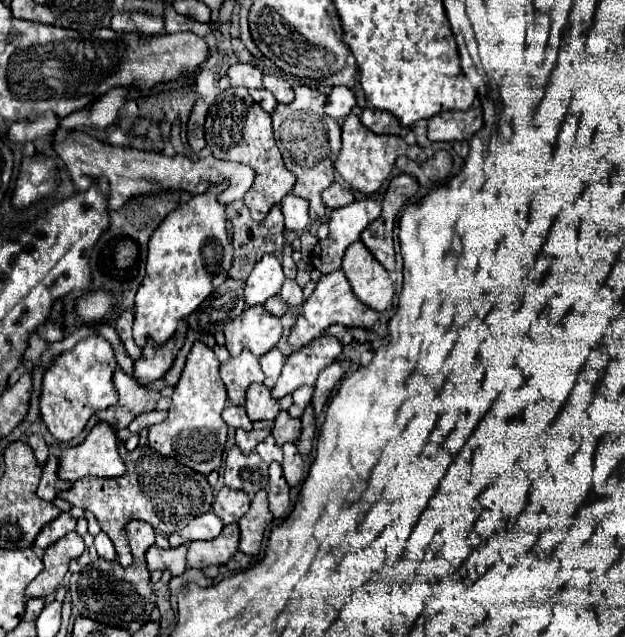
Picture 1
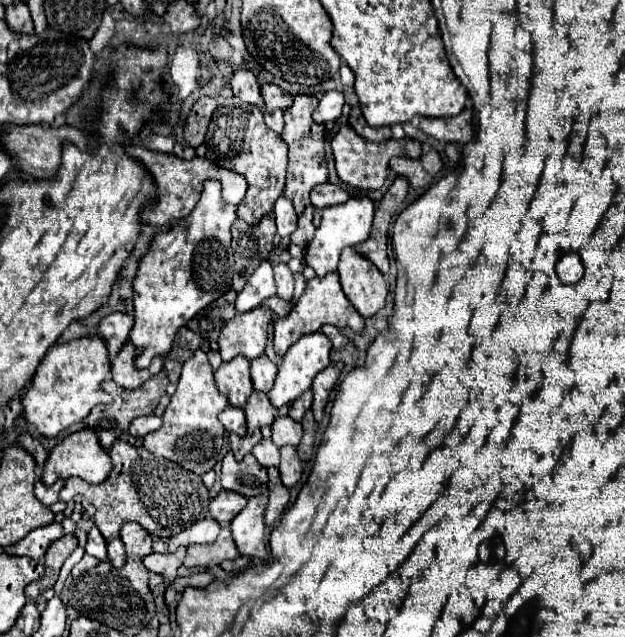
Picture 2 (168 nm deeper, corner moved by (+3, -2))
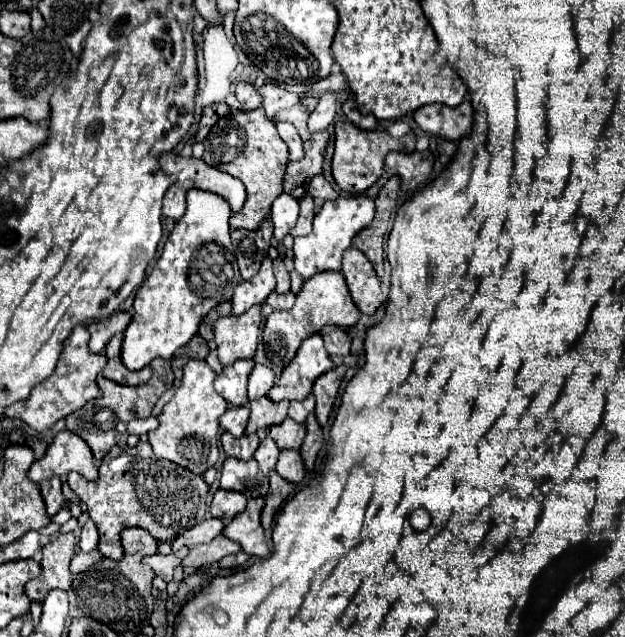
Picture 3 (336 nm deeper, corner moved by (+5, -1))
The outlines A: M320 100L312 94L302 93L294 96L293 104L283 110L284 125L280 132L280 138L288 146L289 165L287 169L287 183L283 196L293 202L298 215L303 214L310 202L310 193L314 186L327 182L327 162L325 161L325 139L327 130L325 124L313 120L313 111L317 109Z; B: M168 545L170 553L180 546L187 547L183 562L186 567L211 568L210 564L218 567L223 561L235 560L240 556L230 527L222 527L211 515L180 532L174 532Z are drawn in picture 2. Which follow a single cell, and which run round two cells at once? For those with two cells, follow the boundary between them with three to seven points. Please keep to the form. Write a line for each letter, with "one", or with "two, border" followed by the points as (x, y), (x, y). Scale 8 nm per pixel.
A: one
B: two, border (222, 527), (215, 539), (210, 543), (193, 543), (187, 547)

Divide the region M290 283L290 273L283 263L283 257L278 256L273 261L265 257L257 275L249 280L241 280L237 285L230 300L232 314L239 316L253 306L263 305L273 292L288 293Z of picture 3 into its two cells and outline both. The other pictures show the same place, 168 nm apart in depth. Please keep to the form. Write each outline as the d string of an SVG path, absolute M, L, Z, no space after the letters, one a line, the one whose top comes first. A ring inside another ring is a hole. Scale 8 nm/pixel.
M277 257L272 261L272 270L274 272L274 276L276 277L276 293L288 293L290 291L290 273L283 263L283 257Z
M265 257L257 275L249 280L241 280L241 283L237 285L233 298L230 300L232 314L239 316L253 306L263 305L267 297L275 292L275 288L276 277L272 270L272 260Z

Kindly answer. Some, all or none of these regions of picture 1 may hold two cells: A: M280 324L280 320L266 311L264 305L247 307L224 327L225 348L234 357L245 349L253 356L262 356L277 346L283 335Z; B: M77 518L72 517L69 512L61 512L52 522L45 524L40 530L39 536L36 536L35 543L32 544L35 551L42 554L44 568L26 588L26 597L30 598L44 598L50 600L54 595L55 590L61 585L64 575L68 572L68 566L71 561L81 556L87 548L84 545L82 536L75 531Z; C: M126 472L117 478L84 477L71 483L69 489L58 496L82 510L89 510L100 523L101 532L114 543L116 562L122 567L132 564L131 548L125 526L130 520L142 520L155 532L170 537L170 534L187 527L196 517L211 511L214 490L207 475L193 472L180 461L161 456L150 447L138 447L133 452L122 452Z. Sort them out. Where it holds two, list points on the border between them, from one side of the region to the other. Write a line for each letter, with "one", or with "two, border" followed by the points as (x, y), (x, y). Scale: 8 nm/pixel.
A: one
B: two, border (74, 531), (69, 531), (60, 537), (42, 554)
C: one

